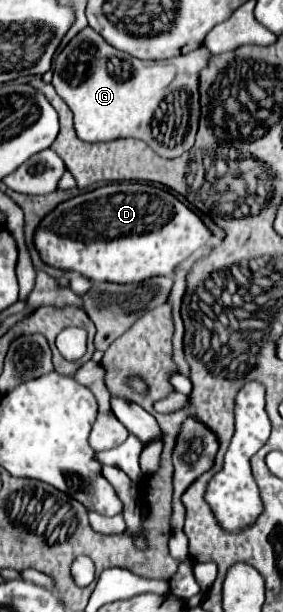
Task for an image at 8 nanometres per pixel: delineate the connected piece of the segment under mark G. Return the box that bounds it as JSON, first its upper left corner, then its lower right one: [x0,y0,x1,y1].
[53,27,207,149]

